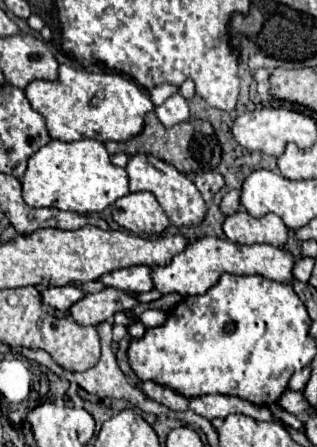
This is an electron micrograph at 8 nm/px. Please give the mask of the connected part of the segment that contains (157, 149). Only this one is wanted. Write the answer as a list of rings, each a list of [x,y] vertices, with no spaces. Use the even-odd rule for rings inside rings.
[[[150,112],[146,116],[144,132],[138,134],[136,138],[130,138],[124,144],[118,144],[118,150],[128,154],[128,156],[132,156],[132,154],[160,156],[160,160],[172,164],[182,174],[192,174],[192,172],[198,172],[198,170],[202,170],[202,172],[214,170],[222,160],[222,148],[216,140],[216,132],[214,132],[210,122],[196,122],[196,124],[182,122],[182,124],[172,126],[172,128],[166,128],[164,124],[160,124],[160,120],[154,112]]]

